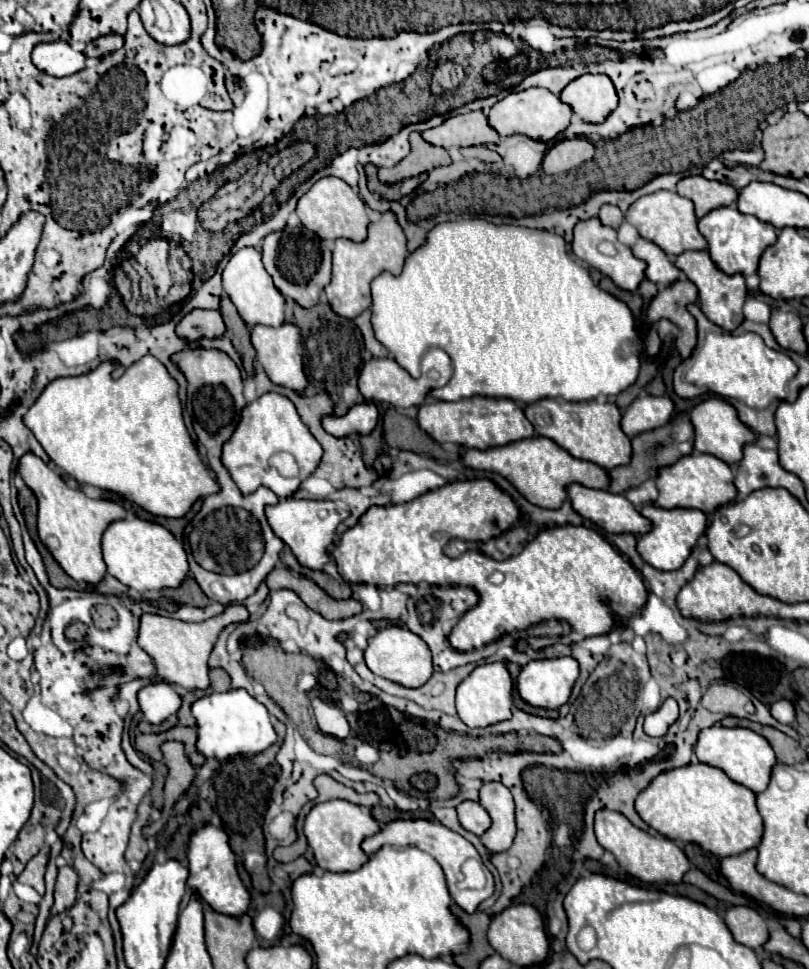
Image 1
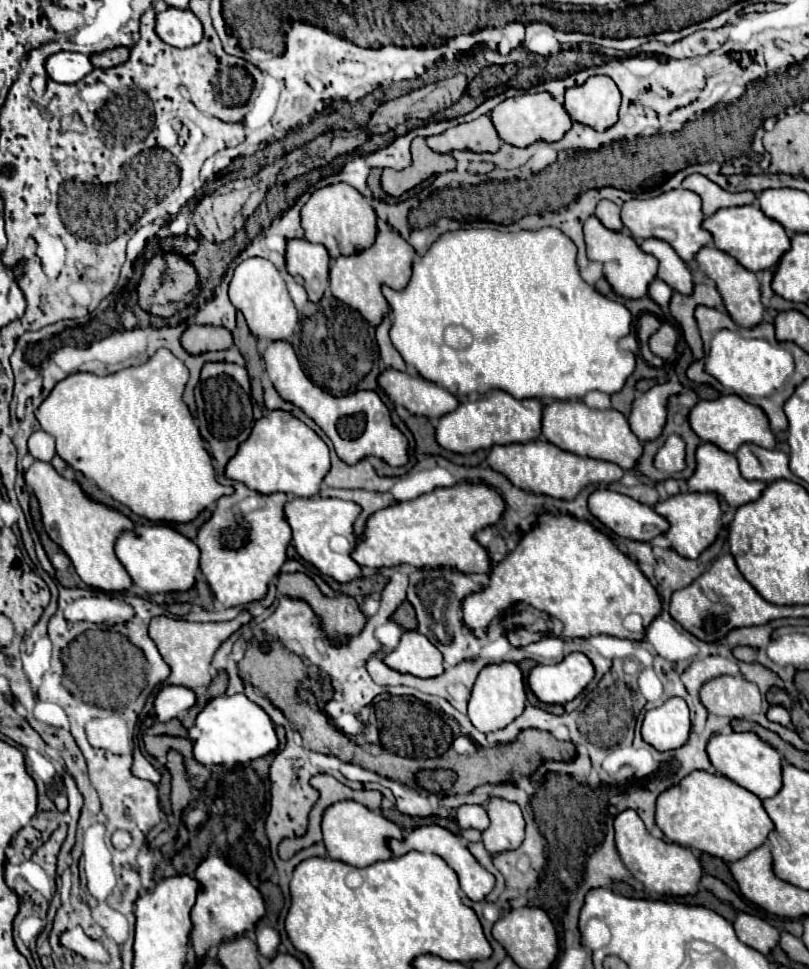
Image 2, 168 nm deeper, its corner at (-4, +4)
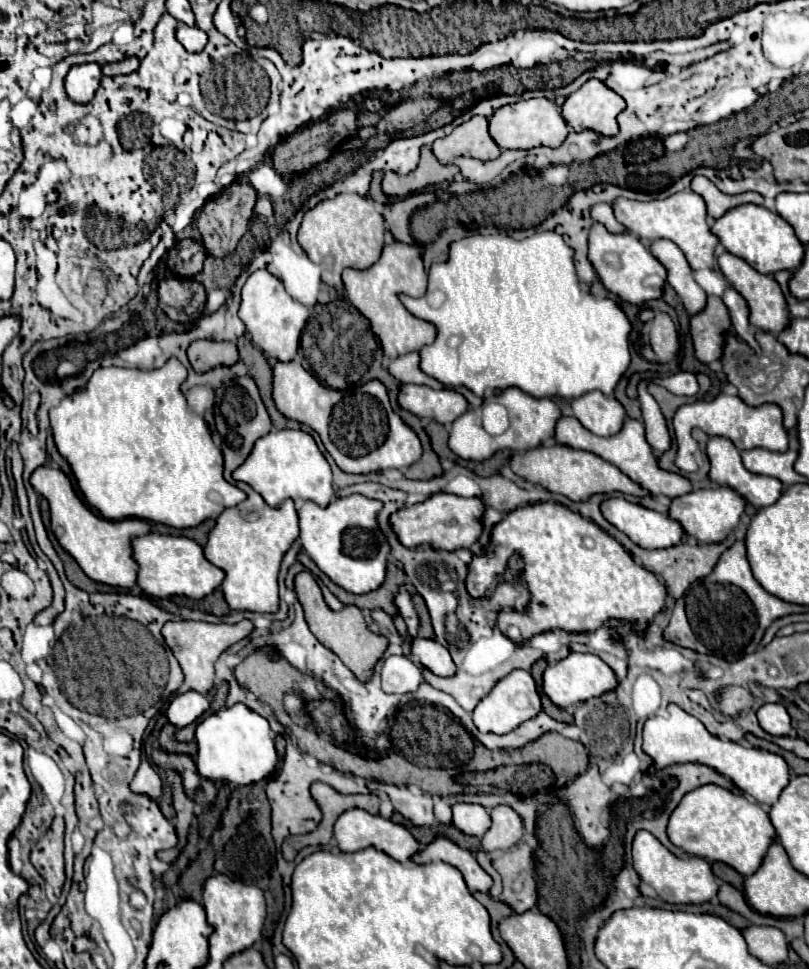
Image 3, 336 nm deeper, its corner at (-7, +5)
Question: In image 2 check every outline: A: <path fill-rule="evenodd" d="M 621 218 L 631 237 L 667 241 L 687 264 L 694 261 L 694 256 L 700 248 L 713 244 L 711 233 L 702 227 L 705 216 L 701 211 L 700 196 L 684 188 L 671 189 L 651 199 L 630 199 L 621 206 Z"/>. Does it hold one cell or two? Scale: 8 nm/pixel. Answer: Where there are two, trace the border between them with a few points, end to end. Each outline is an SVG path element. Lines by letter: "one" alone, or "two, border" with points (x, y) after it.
A: one

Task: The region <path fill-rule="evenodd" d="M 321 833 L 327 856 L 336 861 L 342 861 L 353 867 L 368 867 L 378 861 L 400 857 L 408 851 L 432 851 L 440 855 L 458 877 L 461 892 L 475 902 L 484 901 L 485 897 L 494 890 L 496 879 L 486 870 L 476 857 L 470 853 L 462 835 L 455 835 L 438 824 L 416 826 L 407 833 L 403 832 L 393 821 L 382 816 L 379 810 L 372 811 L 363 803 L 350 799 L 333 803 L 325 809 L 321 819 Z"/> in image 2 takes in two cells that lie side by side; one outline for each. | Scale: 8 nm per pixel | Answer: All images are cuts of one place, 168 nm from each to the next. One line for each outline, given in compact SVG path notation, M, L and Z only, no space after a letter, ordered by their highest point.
M350 799L333 803L325 809L321 819L321 833L327 856L353 867L368 867L378 861L390 859L393 854L387 846L387 839L403 838L403 829L382 816L379 810L372 811L363 803Z
M427 824L422 826L416 826L415 829L410 830L403 834L401 840L390 838L387 839L387 846L390 848L390 852L393 856L400 857L405 855L408 851L432 851L436 855L440 855L448 866L454 870L458 877L461 892L466 893L466 897L475 902L484 901L485 897L494 890L496 879L490 871L486 870L481 863L478 862L476 857L470 853L465 839L462 843L462 835L455 835L446 829L440 827L438 824Z

